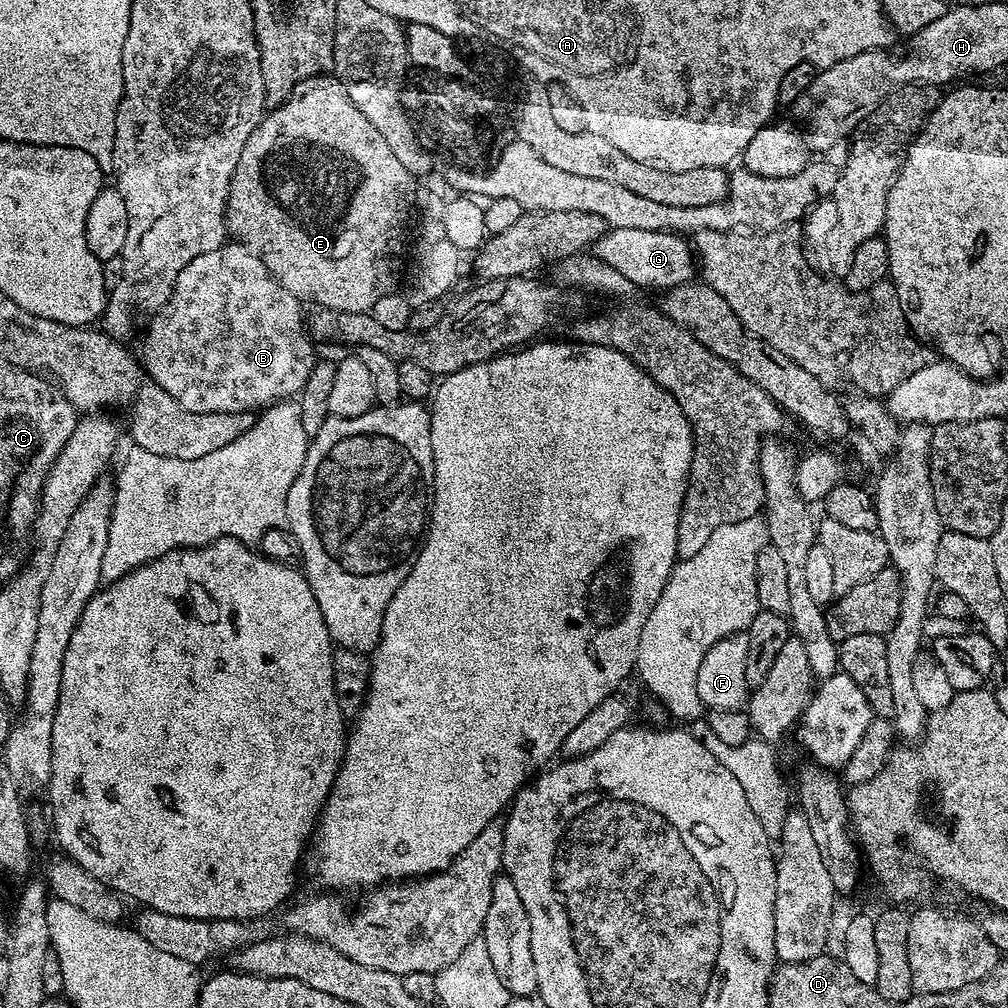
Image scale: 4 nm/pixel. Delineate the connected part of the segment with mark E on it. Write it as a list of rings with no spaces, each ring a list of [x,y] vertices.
[[[335,75],[311,76],[298,86],[284,100],[284,103],[273,107],[261,120],[260,125],[246,138],[246,146],[242,146],[242,154],[238,158],[238,166],[234,166],[234,174],[228,191],[228,205],[224,221],[228,224],[228,236],[255,256],[266,266],[268,275],[272,276],[282,287],[294,294],[294,298],[305,305],[329,308],[335,312],[367,312],[371,313],[374,302],[378,298],[386,298],[386,294],[395,291],[399,285],[400,271],[405,271],[404,235],[408,232],[408,219],[413,219],[414,205],[418,191],[417,181],[398,162],[396,155],[390,151],[390,146],[382,134],[354,102],[350,102],[350,94],[346,94],[346,86],[336,79]]]

